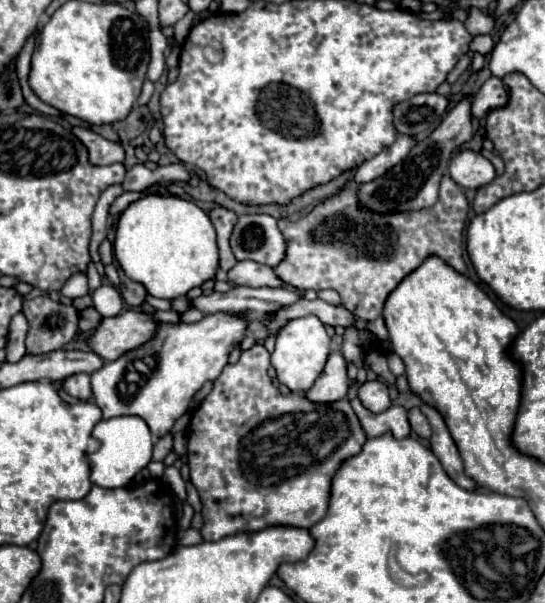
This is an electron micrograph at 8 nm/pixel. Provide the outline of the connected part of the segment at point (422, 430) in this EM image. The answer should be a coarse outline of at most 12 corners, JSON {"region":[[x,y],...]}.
{"region":[[410,408],[414,434],[430,438],[430,424],[420,408]]}

